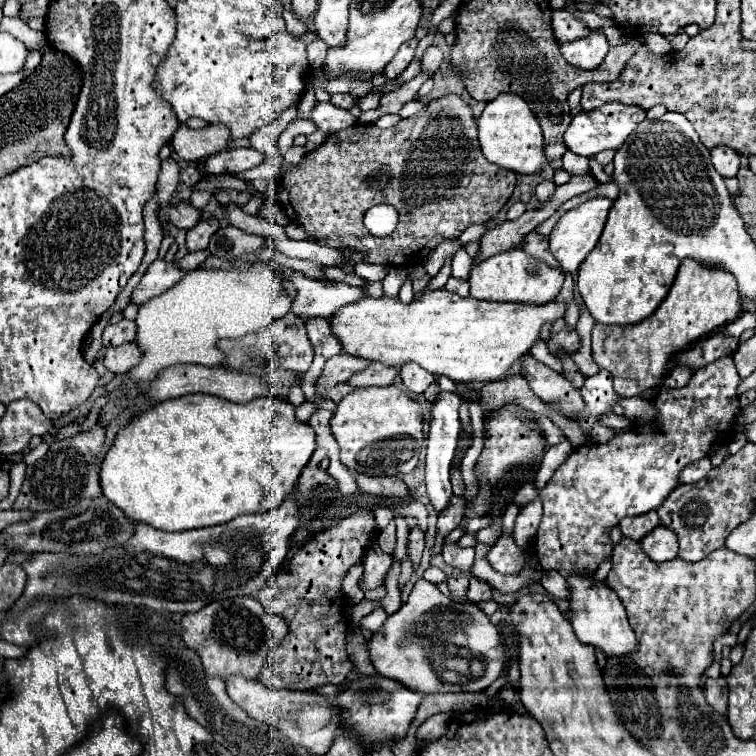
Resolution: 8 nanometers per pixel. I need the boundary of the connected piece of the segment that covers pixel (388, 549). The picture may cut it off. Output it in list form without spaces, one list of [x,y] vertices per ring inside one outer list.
[[[390,522],[386,526],[386,530],[382,530],[382,534],[378,536],[378,542],[380,542],[380,548],[386,554],[392,554],[394,552],[394,546],[396,546],[396,524],[394,522]]]

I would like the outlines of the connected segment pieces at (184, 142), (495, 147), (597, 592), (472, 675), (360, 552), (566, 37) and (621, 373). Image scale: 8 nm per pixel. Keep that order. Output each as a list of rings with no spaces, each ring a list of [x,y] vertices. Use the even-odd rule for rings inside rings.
[[[180,124],[170,140],[174,152],[186,162],[194,162],[204,156],[216,154],[228,148],[230,142],[232,132],[226,124],[208,124],[200,130],[192,130],[186,124]]]
[[[500,94],[496,100],[486,104],[482,116],[478,118],[478,140],[486,160],[502,168],[510,168],[520,174],[534,174],[544,164],[540,124],[534,112],[530,112],[530,106],[520,96]]]
[[[568,576],[570,584],[574,584],[574,596],[570,598],[570,608],[574,608],[574,620],[572,628],[578,636],[578,640],[582,644],[594,646],[600,652],[604,652],[604,656],[626,656],[630,652],[638,650],[638,640],[628,624],[626,618],[626,610],[622,606],[622,602],[618,600],[618,596],[614,596],[614,592],[610,588],[606,588],[602,582],[592,586],[592,578],[590,576]]]
[[[418,580],[408,602],[386,618],[366,648],[378,674],[402,680],[422,696],[482,692],[506,666],[500,632],[488,616],[476,604],[454,604],[426,580]]]
[[[358,510],[356,514],[336,520],[328,530],[316,534],[304,544],[286,570],[278,574],[262,592],[260,602],[266,612],[282,616],[288,624],[288,634],[270,652],[258,680],[272,690],[310,690],[324,684],[342,684],[352,672],[352,662],[346,654],[344,640],[344,596],[340,580],[346,570],[360,564],[374,530],[374,516],[370,510]]]
[[[552,10],[552,24],[558,42],[572,42],[578,38],[586,38],[590,34],[586,22],[574,18],[574,12],[570,10]]]
[[[686,258],[680,264],[668,296],[652,316],[634,326],[596,324],[592,328],[592,358],[600,368],[612,372],[618,396],[637,396],[662,382],[676,352],[698,338],[704,338],[708,332],[734,322],[740,312],[742,306],[736,278],[722,268],[710,268]]]

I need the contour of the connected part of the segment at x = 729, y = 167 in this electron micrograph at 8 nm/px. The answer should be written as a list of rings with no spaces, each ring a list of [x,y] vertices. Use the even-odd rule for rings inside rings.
[[[716,146],[710,150],[710,156],[712,156],[712,164],[714,168],[722,174],[722,176],[736,176],[738,174],[738,168],[740,168],[740,156],[728,148],[728,146]]]

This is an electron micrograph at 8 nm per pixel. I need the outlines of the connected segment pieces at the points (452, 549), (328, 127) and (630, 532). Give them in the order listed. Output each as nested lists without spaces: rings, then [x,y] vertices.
[[[444,542],[442,556],[446,564],[458,570],[470,570],[474,564],[474,548],[460,548],[458,542]]]
[[[326,102],[326,104],[316,104],[310,120],[324,132],[324,134],[334,134],[342,128],[354,126],[358,122],[358,118],[354,118],[348,110],[340,110],[334,104]]]
[[[654,510],[642,514],[642,516],[628,516],[626,520],[620,522],[620,530],[622,536],[632,538],[636,542],[640,542],[648,532],[652,532],[656,526],[660,526],[659,516]]]

